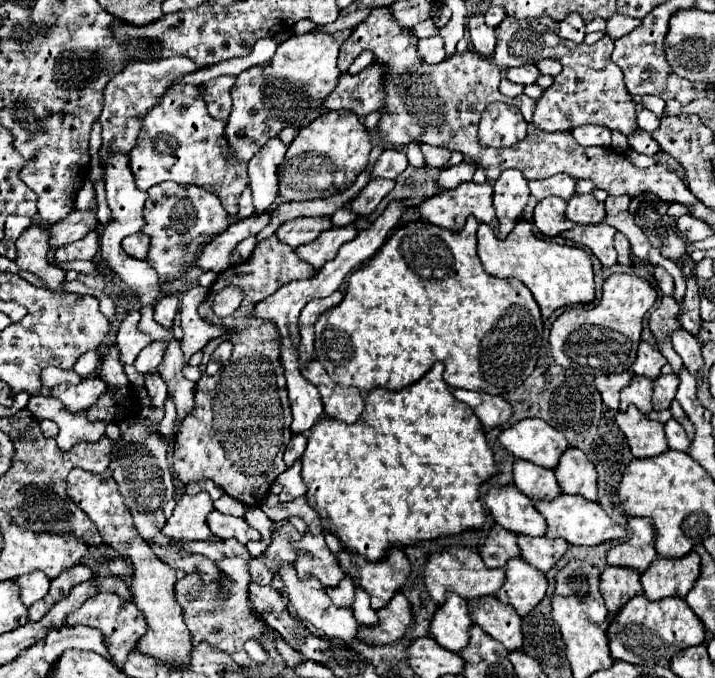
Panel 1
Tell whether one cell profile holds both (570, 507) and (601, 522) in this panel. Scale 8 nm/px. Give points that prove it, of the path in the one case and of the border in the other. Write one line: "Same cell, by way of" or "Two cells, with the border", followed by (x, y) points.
Same cell, by way of (586, 515)

